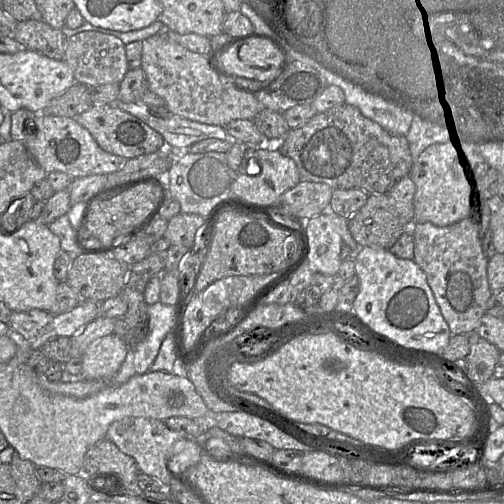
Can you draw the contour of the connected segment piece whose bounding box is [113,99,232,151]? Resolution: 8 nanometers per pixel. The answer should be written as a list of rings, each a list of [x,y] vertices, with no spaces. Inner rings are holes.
[[[117,99],[113,104],[160,133],[171,151],[188,151],[194,143],[208,138],[232,141],[224,126],[200,123],[178,115],[157,117],[141,102],[124,102]]]

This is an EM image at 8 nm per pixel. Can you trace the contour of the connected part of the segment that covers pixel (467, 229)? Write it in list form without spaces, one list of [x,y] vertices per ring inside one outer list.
[[[472,215],[458,222],[439,227],[430,222],[413,223],[414,261],[426,274],[434,298],[452,335],[474,332],[486,314],[487,301],[492,291],[487,277],[488,258],[479,240],[478,224]]]

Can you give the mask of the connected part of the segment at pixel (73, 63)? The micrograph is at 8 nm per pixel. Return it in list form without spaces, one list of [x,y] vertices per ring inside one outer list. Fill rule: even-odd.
[[[85,31],[67,38],[65,61],[77,83],[88,87],[119,84],[129,70],[125,44],[117,37],[104,33]]]

